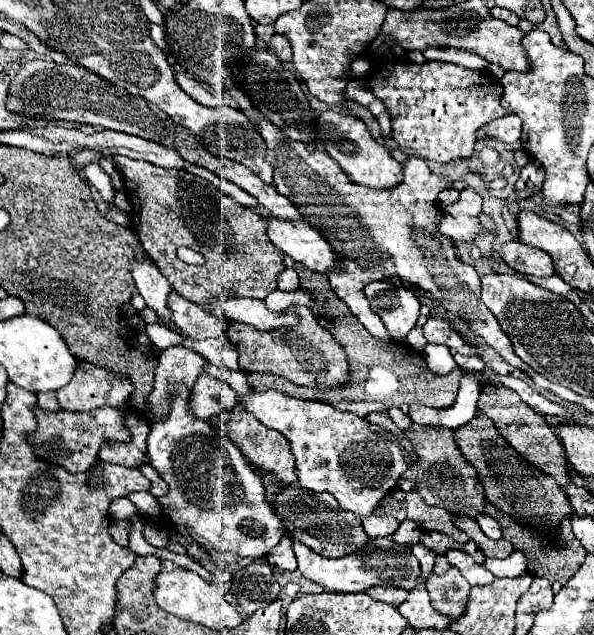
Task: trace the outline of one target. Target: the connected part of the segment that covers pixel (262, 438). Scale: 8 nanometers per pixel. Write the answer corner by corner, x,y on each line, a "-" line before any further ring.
234,405
232,411
228,411
228,421
224,423
228,437
234,441
234,445
242,451
244,459
256,467
256,469
264,469
266,473
270,473
276,481
280,481
282,485
296,485
298,477
296,477
296,463
294,463
294,455
290,449
290,443
284,435
280,435
278,431
272,431
268,427
264,427
260,421
256,421
256,417
252,417
242,405

